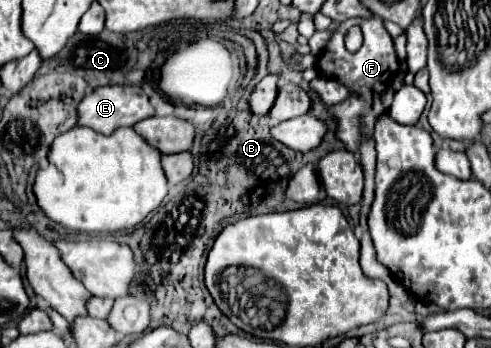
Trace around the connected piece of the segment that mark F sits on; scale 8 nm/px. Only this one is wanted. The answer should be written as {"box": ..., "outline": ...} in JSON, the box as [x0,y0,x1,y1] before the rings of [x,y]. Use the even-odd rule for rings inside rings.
{"box":[318,16,398,152],"outline":[[[370,16],[370,20],[346,20],[338,26],[338,30],[334,32],[334,36],[330,38],[330,42],[326,44],[324,52],[320,54],[318,62],[318,72],[326,78],[336,78],[340,80],[344,86],[350,88],[352,96],[338,104],[338,106],[332,106],[330,112],[332,116],[338,120],[338,138],[346,144],[348,150],[356,152],[358,150],[358,144],[364,136],[372,136],[374,132],[374,122],[376,122],[376,116],[380,116],[384,112],[384,106],[380,102],[380,96],[382,92],[392,84],[392,78],[396,76],[398,72],[398,58],[394,54],[394,44],[392,44],[392,36],[386,32],[386,26],[382,24],[380,18],[376,16]],[[352,26],[360,26],[362,30],[362,36],[364,36],[364,42],[362,42],[362,48],[358,52],[348,52],[344,48],[344,38],[346,38],[346,32],[352,28]]]}

